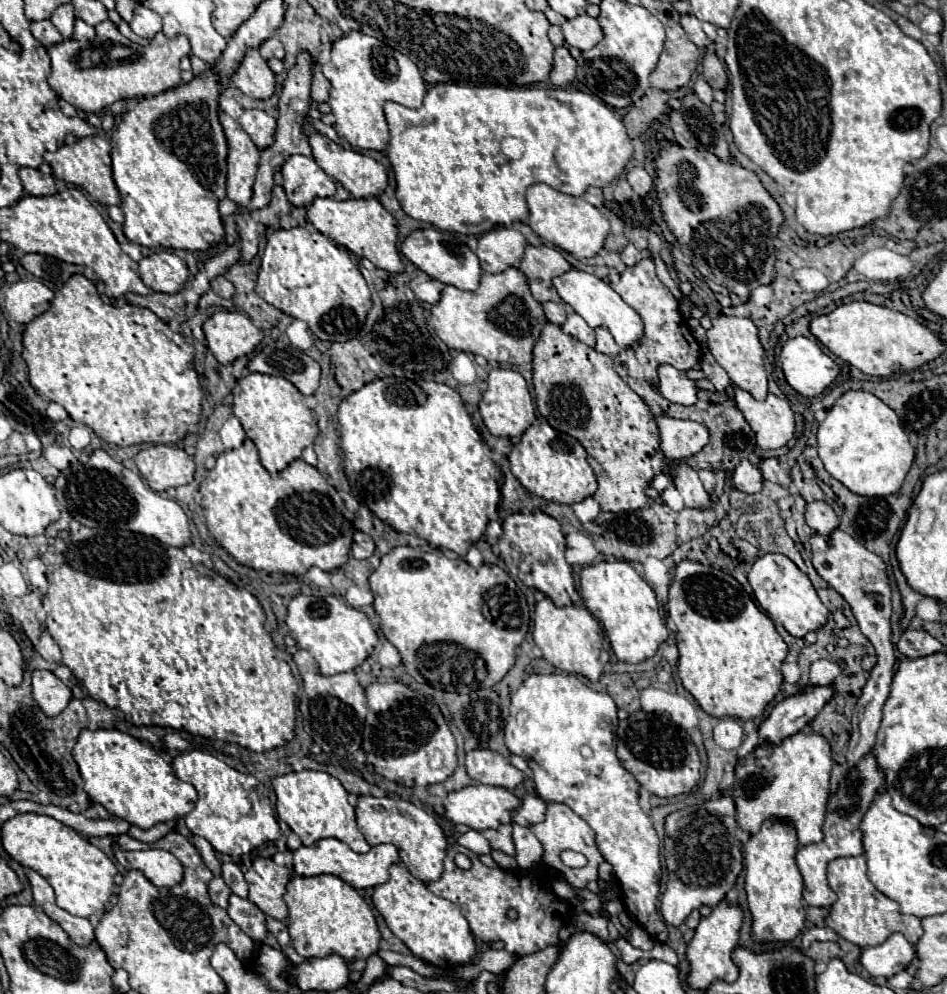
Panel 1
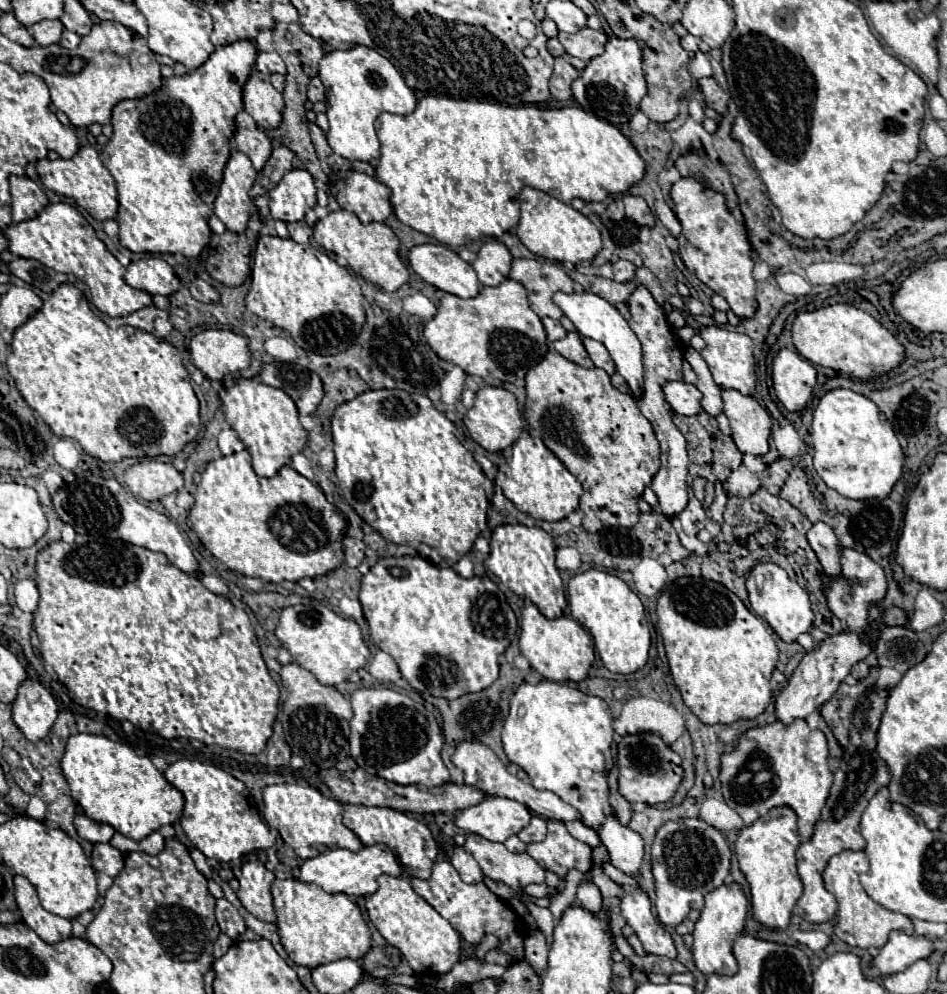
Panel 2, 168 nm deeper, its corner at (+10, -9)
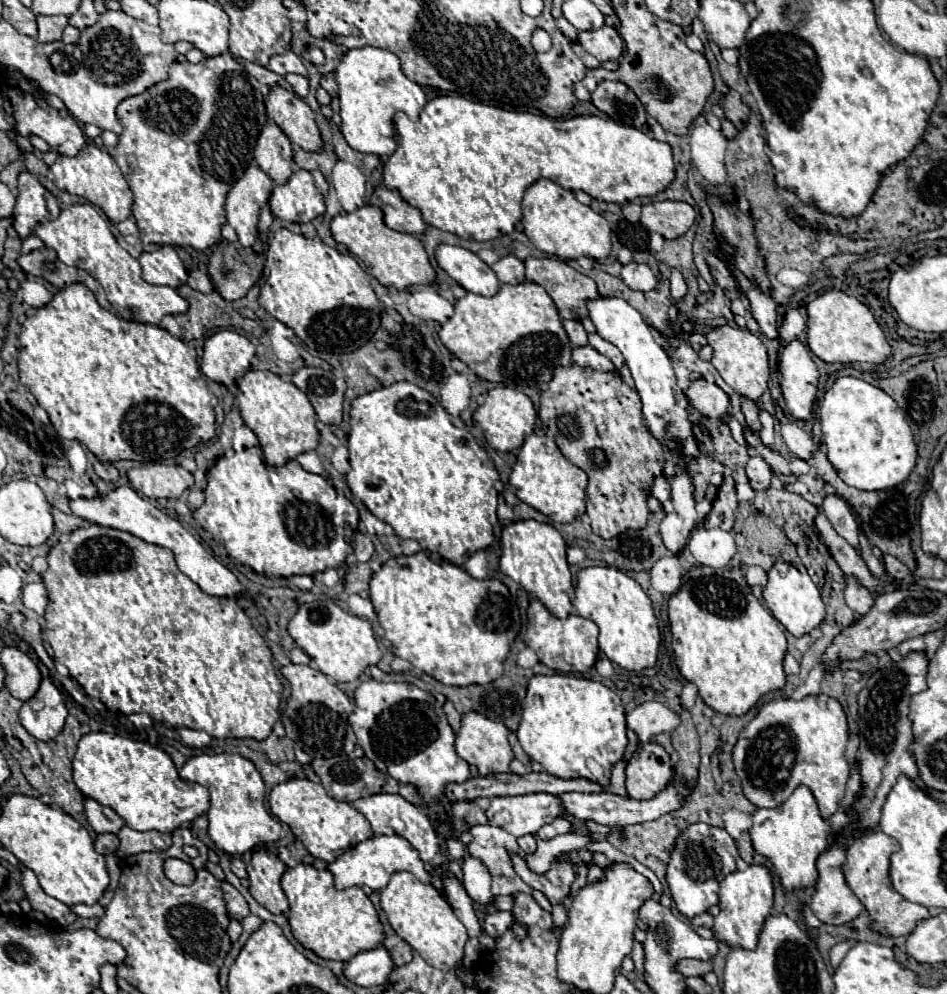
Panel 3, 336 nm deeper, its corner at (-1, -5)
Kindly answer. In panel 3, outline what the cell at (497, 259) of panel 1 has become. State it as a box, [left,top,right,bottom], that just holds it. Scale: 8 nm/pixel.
[492,255,524,285]

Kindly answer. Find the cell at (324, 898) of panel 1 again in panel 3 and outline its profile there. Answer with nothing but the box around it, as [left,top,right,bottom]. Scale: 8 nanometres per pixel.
[282,865,382,963]

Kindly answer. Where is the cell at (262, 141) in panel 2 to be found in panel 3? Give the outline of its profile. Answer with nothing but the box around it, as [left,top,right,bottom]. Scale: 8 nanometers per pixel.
[254,121,292,183]

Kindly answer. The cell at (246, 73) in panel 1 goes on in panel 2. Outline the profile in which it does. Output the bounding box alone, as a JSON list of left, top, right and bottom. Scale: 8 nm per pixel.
[243,71,285,129]

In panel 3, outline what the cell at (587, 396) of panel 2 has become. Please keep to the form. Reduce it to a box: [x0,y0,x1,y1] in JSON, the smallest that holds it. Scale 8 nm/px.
[538,363,666,539]

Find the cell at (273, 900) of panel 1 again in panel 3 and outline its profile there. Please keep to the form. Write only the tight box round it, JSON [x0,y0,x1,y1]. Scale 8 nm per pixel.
[248,851,288,915]

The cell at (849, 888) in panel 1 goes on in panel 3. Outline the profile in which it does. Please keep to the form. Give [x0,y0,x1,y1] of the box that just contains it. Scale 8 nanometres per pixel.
[842,831,930,939]

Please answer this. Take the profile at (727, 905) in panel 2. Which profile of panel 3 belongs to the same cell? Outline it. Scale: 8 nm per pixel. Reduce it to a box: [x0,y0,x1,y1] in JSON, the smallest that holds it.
[714,865,774,949]

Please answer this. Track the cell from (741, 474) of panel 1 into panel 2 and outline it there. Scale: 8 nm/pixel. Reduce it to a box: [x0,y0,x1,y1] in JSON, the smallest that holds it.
[727,465,761,497]

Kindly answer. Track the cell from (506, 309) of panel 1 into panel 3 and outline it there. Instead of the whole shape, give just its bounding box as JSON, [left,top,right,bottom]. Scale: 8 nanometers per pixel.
[438,281,572,389]

